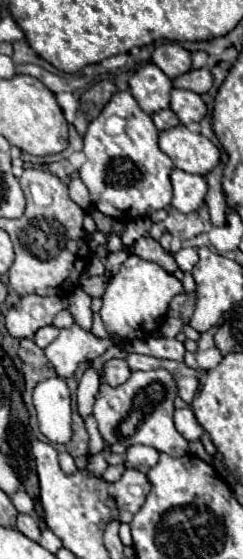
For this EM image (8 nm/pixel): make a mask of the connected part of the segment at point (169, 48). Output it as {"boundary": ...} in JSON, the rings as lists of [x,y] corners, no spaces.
{"boundary":[[[163,43],[153,51],[153,63],[169,77],[177,79],[191,67],[191,53],[177,43]]]}

